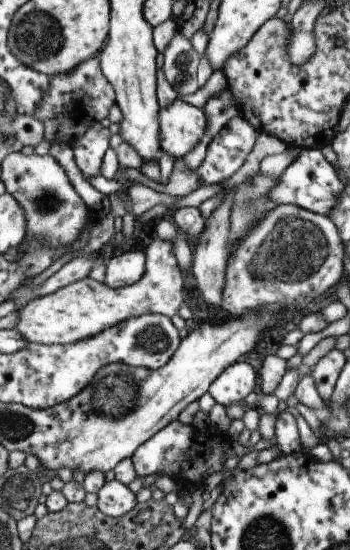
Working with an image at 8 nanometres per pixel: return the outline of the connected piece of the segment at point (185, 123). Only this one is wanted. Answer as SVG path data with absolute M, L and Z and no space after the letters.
M178 96L164 107L158 108L157 113L157 134L160 152L172 159L181 158L187 154L198 140L201 140L205 132L206 118L200 108L196 108L187 102L182 101Z

